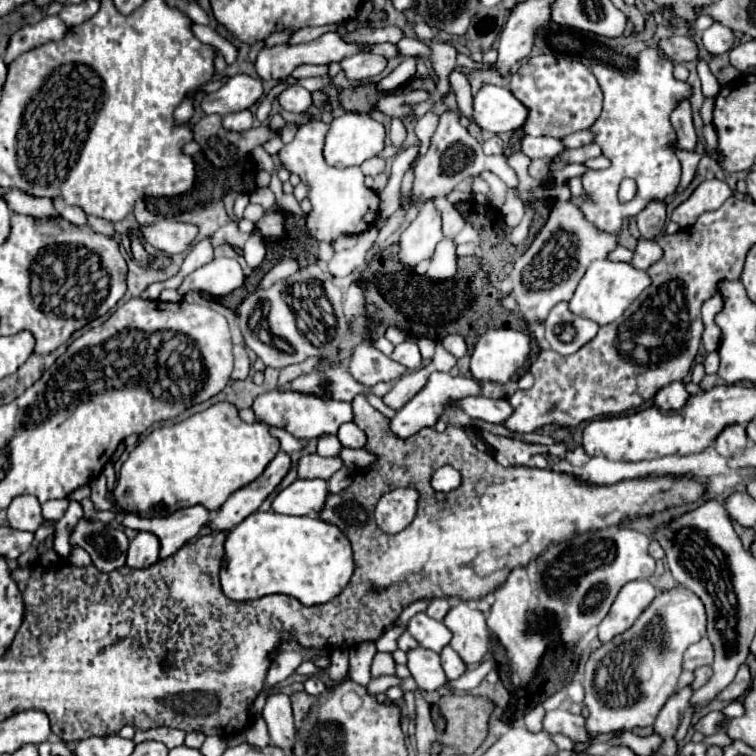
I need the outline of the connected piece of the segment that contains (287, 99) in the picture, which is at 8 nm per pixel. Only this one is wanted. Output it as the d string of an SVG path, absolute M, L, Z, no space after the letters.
M290 85L278 95L278 103L280 103L280 107L284 111L302 113L312 105L312 93L302 89L302 87L298 87L298 85Z

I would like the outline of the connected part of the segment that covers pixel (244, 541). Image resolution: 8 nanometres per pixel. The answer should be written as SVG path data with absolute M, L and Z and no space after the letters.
M256 511L228 531L220 569L222 593L232 601L250 601L284 593L304 605L334 599L354 573L348 537L320 517L288 517L274 511Z

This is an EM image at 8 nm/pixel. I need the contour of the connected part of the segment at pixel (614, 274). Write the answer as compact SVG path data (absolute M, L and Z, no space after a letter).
M600 259L594 261L584 277L580 279L574 297L570 299L568 307L574 315L578 317L586 317L596 321L598 325L608 325L612 321L616 321L618 317L622 317L622 313L626 311L626 307L650 285L650 277L646 277L646 271L634 269L630 263L614 263L610 259Z

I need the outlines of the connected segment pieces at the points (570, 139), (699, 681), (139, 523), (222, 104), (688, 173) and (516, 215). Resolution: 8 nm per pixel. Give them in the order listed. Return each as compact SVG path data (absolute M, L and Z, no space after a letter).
M578 131L578 133L572 133L572 135L562 137L560 141L562 141L562 145L566 145L568 149L574 149L574 147L582 147L582 145L586 145L586 143L590 141L590 137L592 137L590 131Z
M698 667L698 669L694 669L694 687L698 689L698 687L702 687L708 679L712 677L712 667Z
M204 505L180 509L162 519L142 519L138 515L124 515L122 525L138 531L150 531L160 539L160 557L174 555L182 545L192 541L198 531L210 521L210 511Z
M234 75L226 79L226 83L218 91L208 93L202 99L200 107L204 113L226 115L252 107L260 99L260 95L262 95L260 79L248 75Z
M676 147L676 153L678 153L678 159L680 159L680 163L682 163L680 191L684 191L684 189L692 183L692 179L694 179L694 175L696 175L696 167L698 167L700 155L696 155L696 153L682 153L682 149L678 149L678 147Z
M508 189L508 197L506 197L506 203L502 205L500 213L502 213L508 227L516 227L522 221L524 203L516 197L516 189Z

